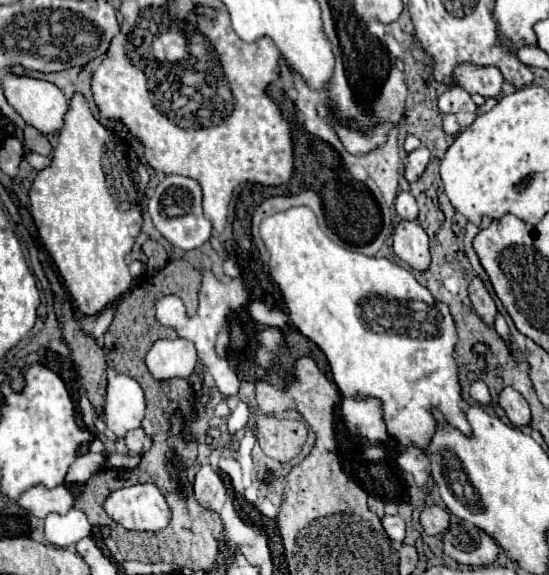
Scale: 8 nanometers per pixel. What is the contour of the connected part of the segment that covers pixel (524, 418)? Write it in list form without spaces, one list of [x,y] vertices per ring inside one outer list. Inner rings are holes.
[[[505,387],[499,395],[499,407],[507,413],[509,421],[515,427],[525,427],[531,425],[531,409],[527,405],[527,401],[511,387]]]

